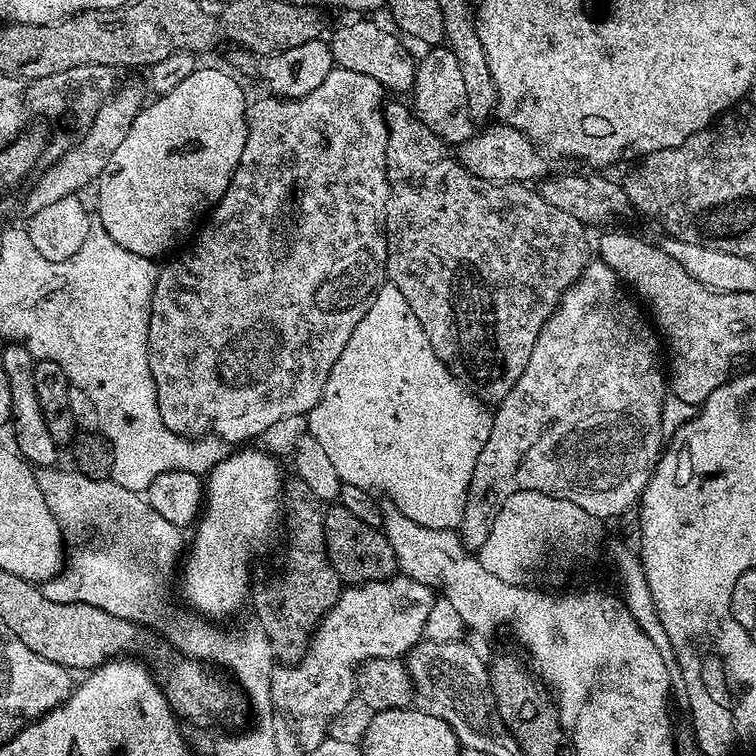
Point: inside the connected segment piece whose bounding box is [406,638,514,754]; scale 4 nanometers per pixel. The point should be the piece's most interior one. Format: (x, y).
(450, 680)

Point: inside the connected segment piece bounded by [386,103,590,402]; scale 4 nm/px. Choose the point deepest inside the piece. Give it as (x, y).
(483, 263)

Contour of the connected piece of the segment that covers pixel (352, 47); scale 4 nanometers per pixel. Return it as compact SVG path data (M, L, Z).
M356 18L353 24L342 25L333 34L332 40L327 41L328 49L332 52L333 65L366 74L379 81L389 93L411 93L412 84L416 80L417 61L414 56L412 60L411 54L400 45L401 37L395 31L387 32L382 25L364 19L368 18Z

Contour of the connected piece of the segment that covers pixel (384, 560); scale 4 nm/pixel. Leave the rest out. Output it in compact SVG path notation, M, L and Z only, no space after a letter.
M338 502L325 507L323 513L325 548L328 551L329 562L341 581L349 585L365 584L371 580L386 580L389 576L397 575L394 550L380 528L366 526L362 518L350 514L350 510L346 510L346 506Z

